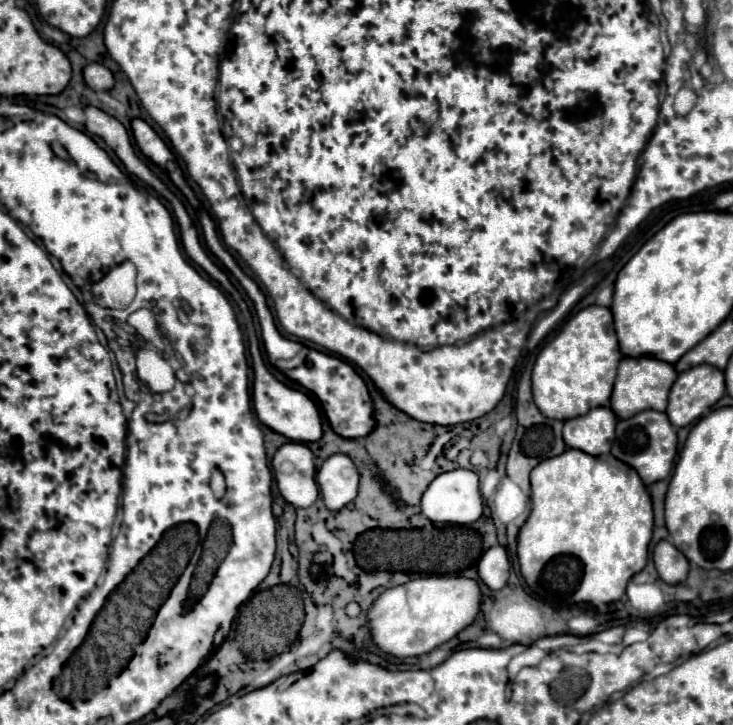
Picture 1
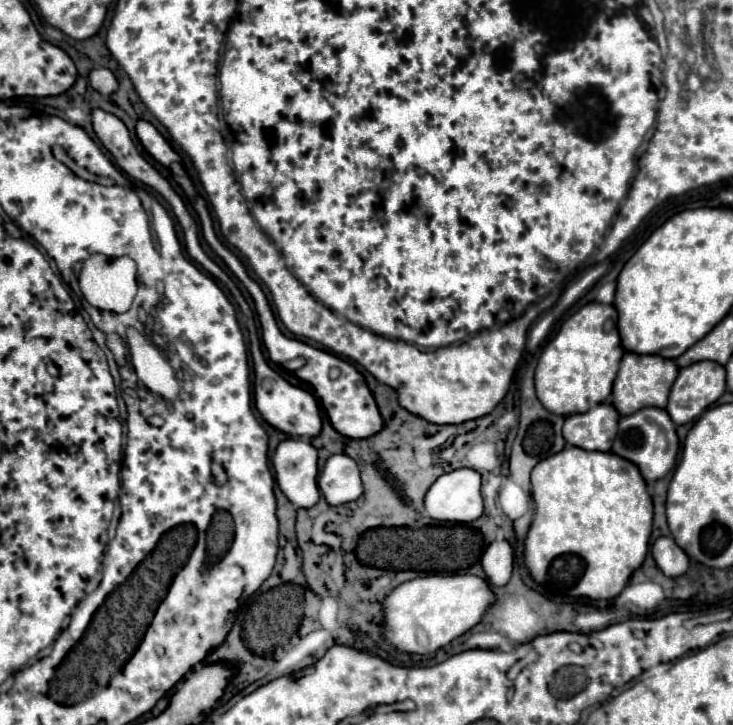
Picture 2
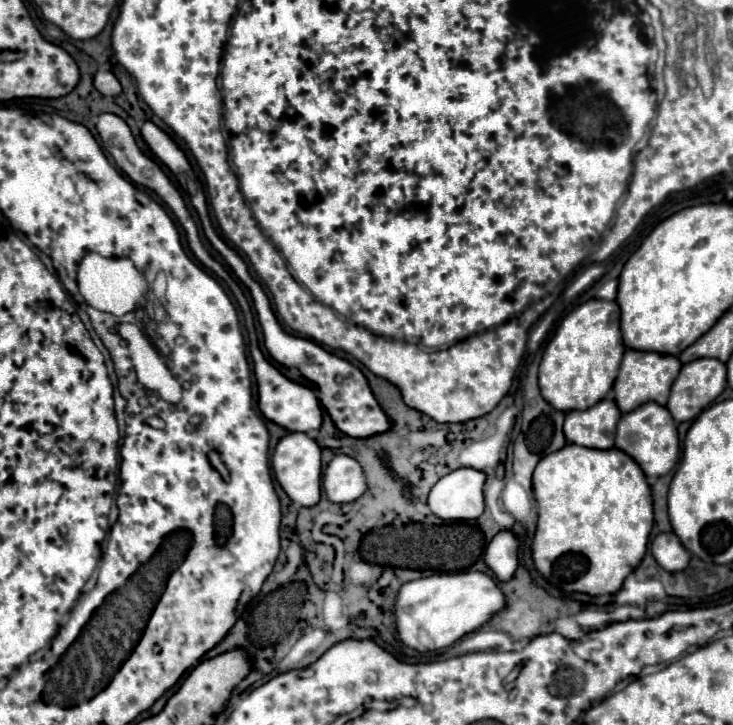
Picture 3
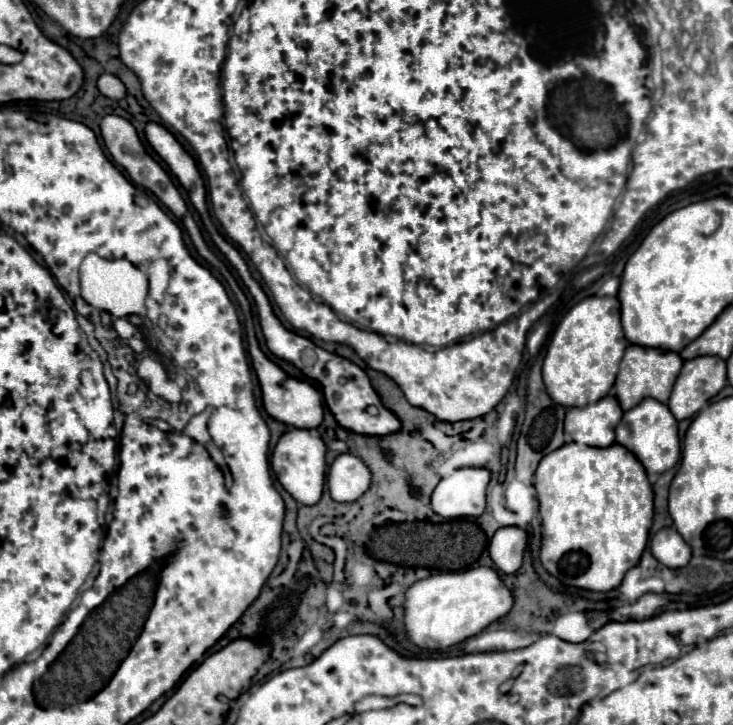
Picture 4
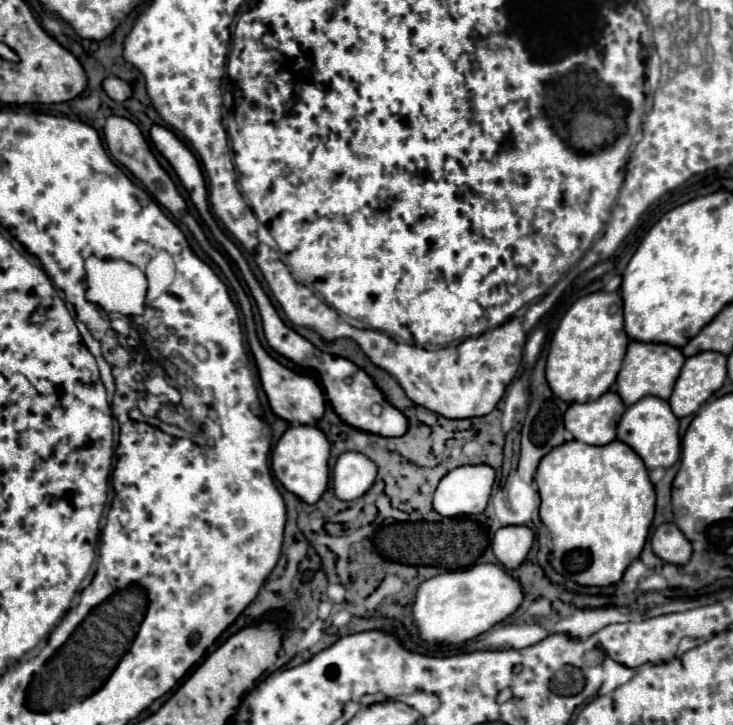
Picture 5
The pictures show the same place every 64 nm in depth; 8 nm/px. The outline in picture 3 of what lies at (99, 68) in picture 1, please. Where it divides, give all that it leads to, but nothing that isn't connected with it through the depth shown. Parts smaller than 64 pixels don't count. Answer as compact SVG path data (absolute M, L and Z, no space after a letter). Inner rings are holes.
M98 70L94 74L94 88L102 94L102 96L118 96L122 92L120 88L120 82L116 80L116 76L108 70Z

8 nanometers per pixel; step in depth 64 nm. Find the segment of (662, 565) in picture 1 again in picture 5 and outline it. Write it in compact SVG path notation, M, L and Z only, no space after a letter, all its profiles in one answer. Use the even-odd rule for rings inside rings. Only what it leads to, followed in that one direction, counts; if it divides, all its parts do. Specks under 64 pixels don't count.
M676 524L658 526L656 532L652 534L650 542L652 542L654 554L668 564L682 566L690 560L692 544L684 538L684 534L680 532L680 528Z

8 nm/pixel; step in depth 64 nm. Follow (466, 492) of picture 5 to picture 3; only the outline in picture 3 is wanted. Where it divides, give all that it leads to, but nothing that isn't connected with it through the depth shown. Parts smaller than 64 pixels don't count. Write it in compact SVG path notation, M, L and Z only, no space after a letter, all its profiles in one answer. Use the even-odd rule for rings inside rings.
M458 468L442 476L428 494L428 508L442 520L474 520L484 512L484 472Z

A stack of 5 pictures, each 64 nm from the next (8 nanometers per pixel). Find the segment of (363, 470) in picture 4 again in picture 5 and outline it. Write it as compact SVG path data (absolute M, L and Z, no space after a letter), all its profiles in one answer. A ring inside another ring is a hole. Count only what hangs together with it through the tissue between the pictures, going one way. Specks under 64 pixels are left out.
M344 452L334 464L332 486L338 500L356 500L360 498L376 478L376 464L360 452Z

